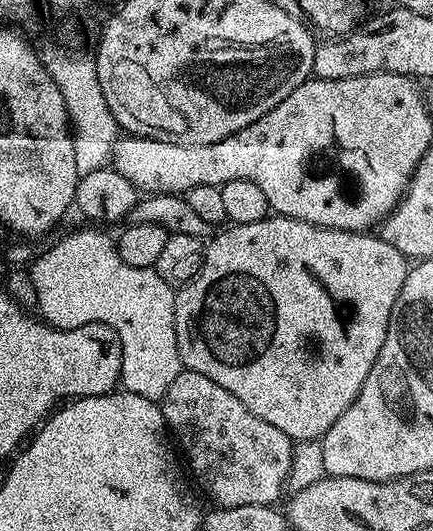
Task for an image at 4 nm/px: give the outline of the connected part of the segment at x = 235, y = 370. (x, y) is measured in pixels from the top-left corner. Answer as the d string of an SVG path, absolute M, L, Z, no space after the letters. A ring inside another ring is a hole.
M270 215L255 223L230 224L218 233L221 233L218 237L213 235L208 238L199 275L188 285L178 288L175 293L175 335L182 366L190 373L215 379L219 387L227 387L227 391L231 391L231 395L235 395L235 399L239 399L239 403L247 407L247 411L255 411L259 419L267 419L271 427L279 427L279 431L283 431L283 435L287 435L294 443L316 441L324 437L326 431L335 423L335 419L339 419L339 415L343 415L343 411L347 411L351 403L355 403L383 347L391 311L399 299L399 291L410 271L410 262L399 251L395 251L391 243L372 232L352 233L342 229L324 229L306 221L280 215Z

